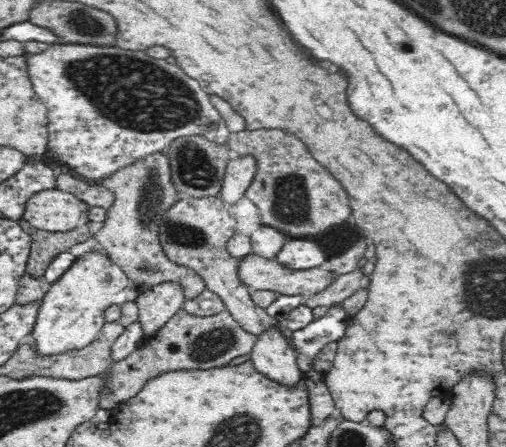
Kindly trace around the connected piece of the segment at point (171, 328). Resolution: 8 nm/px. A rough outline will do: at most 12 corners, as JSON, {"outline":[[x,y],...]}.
{"outline":[[177,312],[106,371],[115,410],[163,373],[226,366],[256,336]]}

